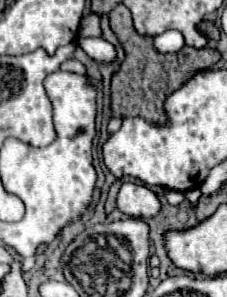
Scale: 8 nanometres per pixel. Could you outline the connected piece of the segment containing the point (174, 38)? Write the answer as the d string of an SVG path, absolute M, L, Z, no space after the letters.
M167 30L167 32L163 32L161 36L155 36L155 38L153 38L153 46L155 46L159 52L163 52L163 54L167 54L167 52L177 52L177 50L183 48L183 44L185 44L185 40L183 40L181 32L177 32L177 30Z

